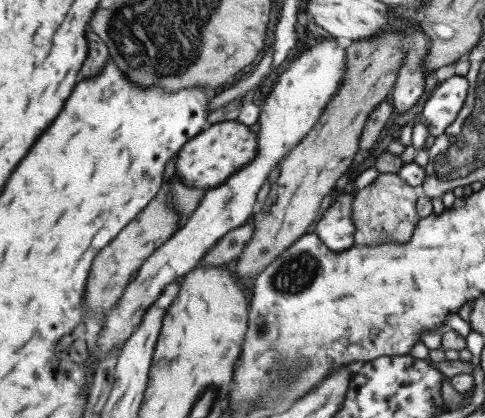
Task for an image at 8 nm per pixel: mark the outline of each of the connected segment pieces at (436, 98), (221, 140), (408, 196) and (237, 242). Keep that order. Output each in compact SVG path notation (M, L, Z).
M454 74L438 83L425 101L420 112L420 122L429 136L441 136L451 124L467 96L468 82L464 76Z
M235 119L212 123L205 126L181 147L175 163L175 175L183 185L209 190L223 185L225 179L254 160L256 152L256 134L248 126Z
M379 173L371 184L353 195L350 214L355 227L353 244L377 246L390 242L407 242L419 220L416 215L417 197L415 188L405 184L395 173Z
M249 222L230 230L216 240L216 243L207 252L204 252L197 265L230 264L241 254L244 244L251 235L252 226Z

